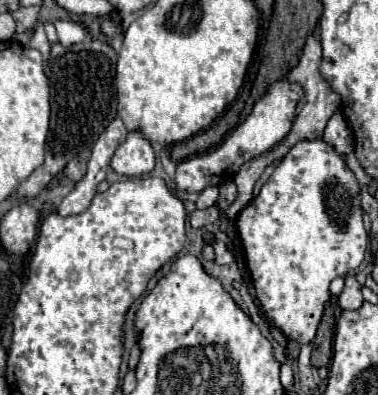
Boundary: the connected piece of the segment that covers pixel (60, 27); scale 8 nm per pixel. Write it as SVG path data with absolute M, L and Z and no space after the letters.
M56 21L54 27L56 27L56 31L58 31L58 39L60 39L62 45L82 43L82 39L88 37L84 25L74 23L74 21Z

